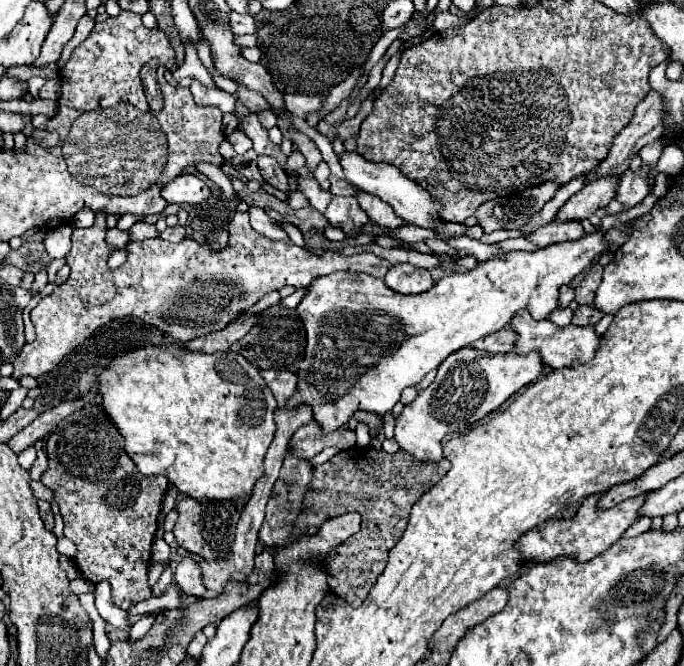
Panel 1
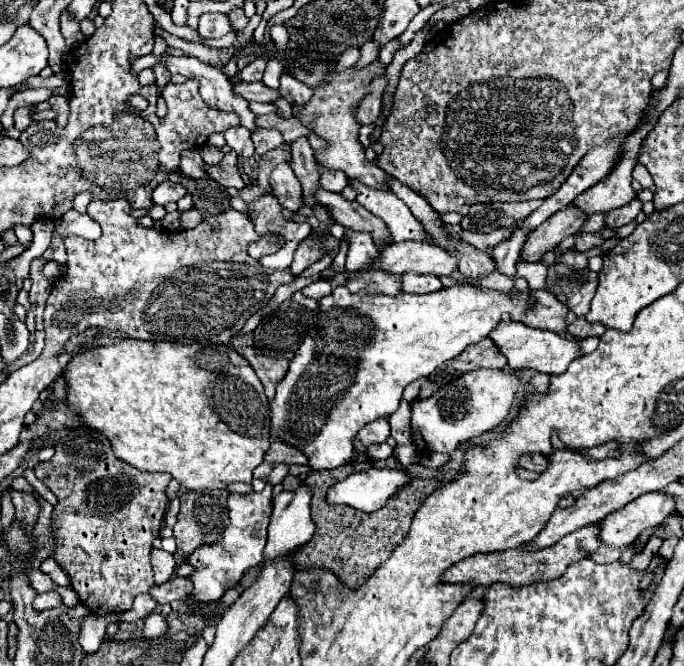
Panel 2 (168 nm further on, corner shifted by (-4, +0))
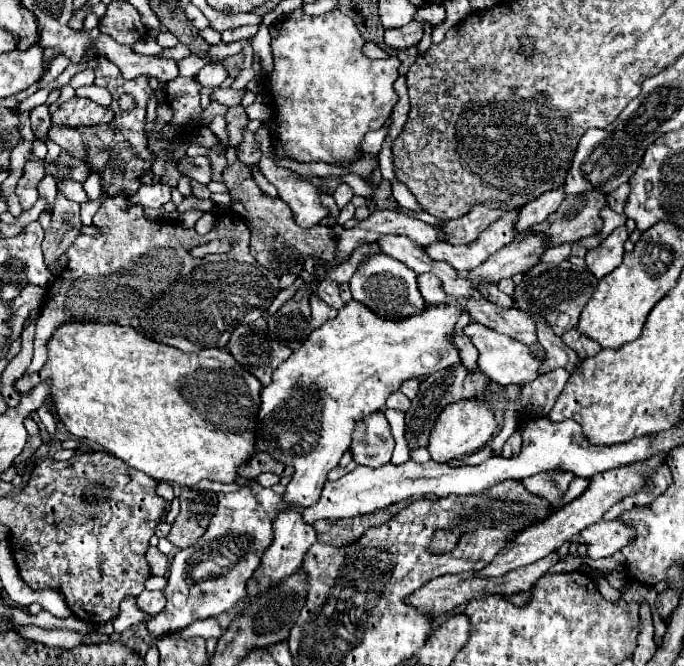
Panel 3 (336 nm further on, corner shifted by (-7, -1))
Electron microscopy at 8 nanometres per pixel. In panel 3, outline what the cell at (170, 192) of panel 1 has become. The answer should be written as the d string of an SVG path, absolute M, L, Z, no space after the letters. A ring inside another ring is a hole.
M142 185L136 195L130 197L130 203L140 203L142 207L162 207L170 201L172 187L170 185Z

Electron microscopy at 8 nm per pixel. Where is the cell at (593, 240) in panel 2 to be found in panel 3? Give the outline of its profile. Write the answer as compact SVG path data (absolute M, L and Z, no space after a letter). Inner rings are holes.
M626 225L616 227L598 247L590 249L586 253L586 263L588 269L600 279L604 275L608 275L610 271L614 271L620 263L622 263L622 255L624 255L624 241L628 239L628 231Z

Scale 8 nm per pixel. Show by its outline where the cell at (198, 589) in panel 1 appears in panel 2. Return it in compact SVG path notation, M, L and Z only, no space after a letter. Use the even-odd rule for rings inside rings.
M171 578L165 584L155 584L149 594L151 598L161 606L161 604L169 604L169 602L177 602L183 600L185 596L189 596L193 590L191 582L187 578Z

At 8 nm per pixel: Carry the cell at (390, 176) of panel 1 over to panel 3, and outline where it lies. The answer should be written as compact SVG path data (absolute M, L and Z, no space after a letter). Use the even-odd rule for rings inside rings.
M298 9L280 23L280 37L272 41L274 73L264 79L264 87L268 89L268 99L278 119L278 139L282 141L288 157L300 163L324 161L330 165L356 161L362 155L364 135L372 129L382 127L384 121L390 117L392 107L398 101L392 83L398 77L400 59L368 59L362 55L364 43L366 41L358 33L356 23L340 11L312 17Z

